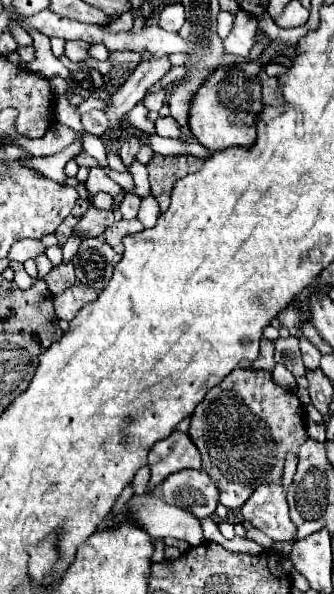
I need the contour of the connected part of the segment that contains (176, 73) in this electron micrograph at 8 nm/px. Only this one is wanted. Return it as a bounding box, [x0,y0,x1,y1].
[147,66,187,93]

